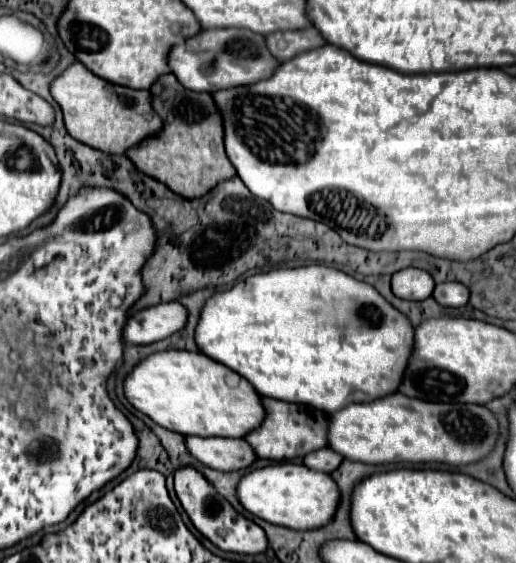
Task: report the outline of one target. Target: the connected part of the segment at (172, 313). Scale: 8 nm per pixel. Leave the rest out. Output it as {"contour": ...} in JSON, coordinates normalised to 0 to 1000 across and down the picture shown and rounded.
{"contour":[[[314,538],[256,560],[240,581],[240,606],[256,613],[287,613],[349,588],[364,570],[364,549],[345,538]]]}

